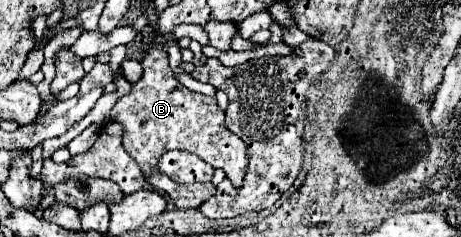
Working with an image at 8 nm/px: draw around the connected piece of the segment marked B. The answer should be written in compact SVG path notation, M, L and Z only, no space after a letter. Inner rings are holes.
M154 45L146 53L142 67L142 79L132 85L132 91L128 95L116 101L112 109L112 119L124 125L124 149L136 159L142 173L146 175L146 181L154 189L164 191L178 209L198 209L204 199L210 199L216 193L216 187L212 183L178 185L172 183L164 173L156 171L156 161L160 161L160 155L172 149L180 149L198 155L214 169L222 169L232 185L240 189L248 169L248 149L232 131L226 129L224 111L216 105L216 99L194 93L174 79L164 45Z

